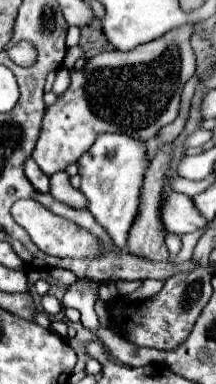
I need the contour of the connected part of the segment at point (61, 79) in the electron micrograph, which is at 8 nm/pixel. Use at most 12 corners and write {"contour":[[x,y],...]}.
{"contour":[[57,70],[52,92],[63,94],[70,84],[70,71]]}

